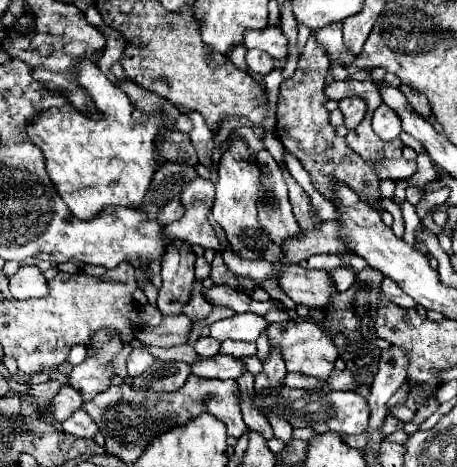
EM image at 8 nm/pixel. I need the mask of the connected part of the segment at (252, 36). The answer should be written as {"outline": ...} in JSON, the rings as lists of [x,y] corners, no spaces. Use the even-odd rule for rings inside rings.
{"outline":[[[266,26],[264,30],[246,30],[244,44],[246,48],[258,48],[262,52],[268,52],[276,60],[288,56],[288,40],[280,28]]]}

